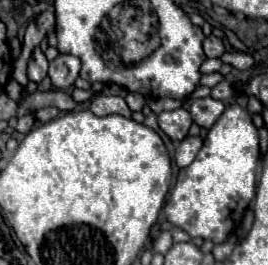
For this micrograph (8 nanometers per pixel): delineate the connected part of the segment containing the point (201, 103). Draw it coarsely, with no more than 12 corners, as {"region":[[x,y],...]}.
{"region":[[213,97],[193,99],[193,121],[209,129],[225,105]]}

